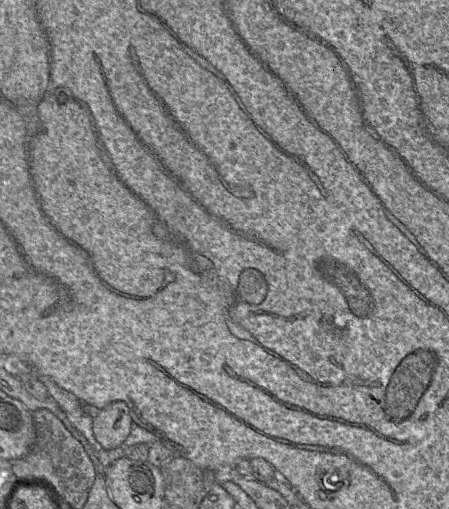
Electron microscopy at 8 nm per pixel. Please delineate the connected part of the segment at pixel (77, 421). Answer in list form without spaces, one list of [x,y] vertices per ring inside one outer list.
[[[38,375],[37,378],[45,385],[49,396],[58,403],[68,420],[87,439],[95,452],[98,453],[103,449],[93,433],[93,420],[99,409],[83,404],[71,392],[59,387],[49,376]]]

